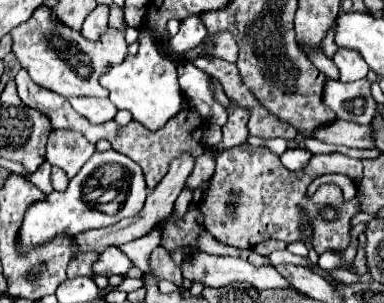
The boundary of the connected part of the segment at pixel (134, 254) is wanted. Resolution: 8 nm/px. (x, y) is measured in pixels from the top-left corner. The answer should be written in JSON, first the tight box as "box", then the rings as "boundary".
{"box":[119,225,162,273],"boundary":[[[162,225],[155,226],[151,232],[136,240],[119,246],[133,264],[143,273],[149,272],[149,256],[160,245]]]}

